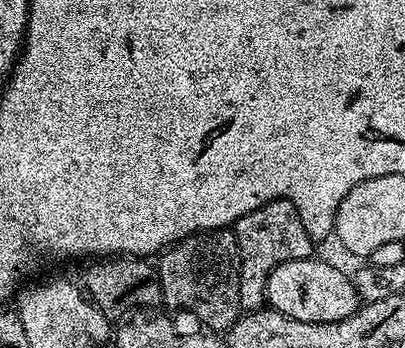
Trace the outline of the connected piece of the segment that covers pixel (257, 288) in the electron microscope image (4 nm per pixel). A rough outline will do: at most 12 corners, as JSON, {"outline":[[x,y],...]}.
{"outline":[[275,199],[243,215],[238,301],[266,303],[272,270],[309,258],[295,203]]}

